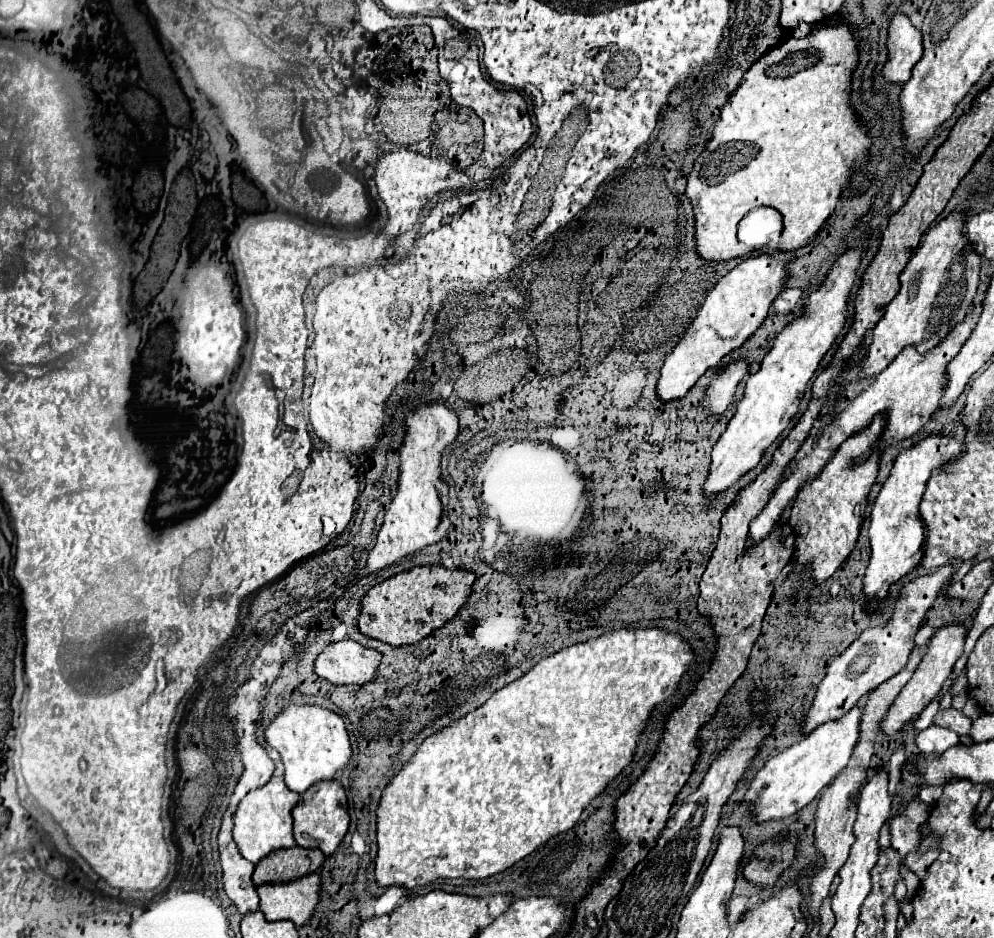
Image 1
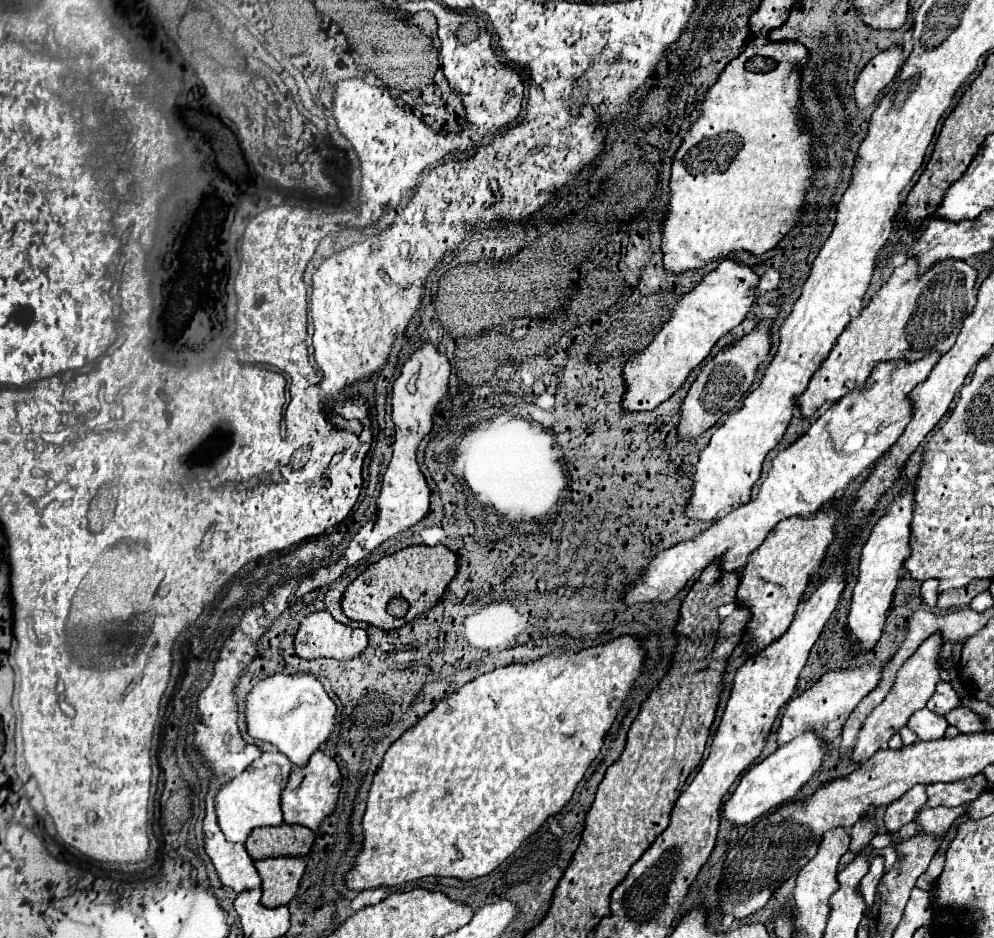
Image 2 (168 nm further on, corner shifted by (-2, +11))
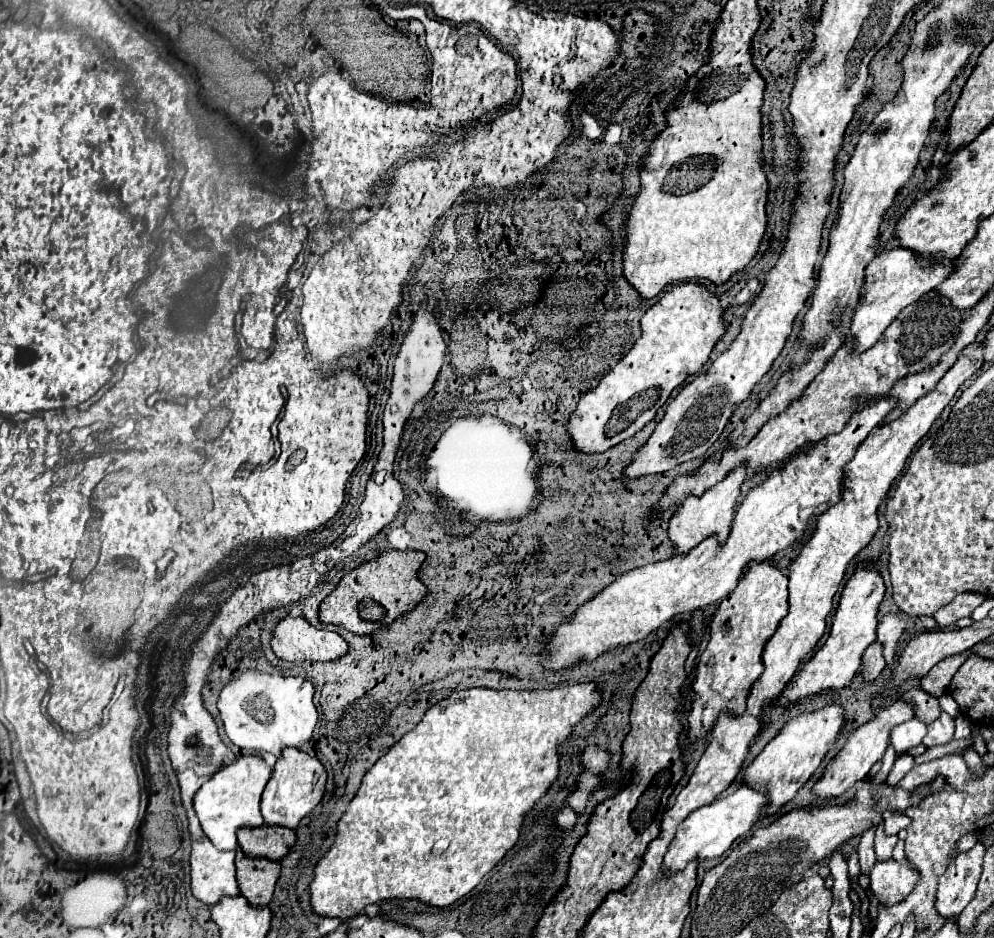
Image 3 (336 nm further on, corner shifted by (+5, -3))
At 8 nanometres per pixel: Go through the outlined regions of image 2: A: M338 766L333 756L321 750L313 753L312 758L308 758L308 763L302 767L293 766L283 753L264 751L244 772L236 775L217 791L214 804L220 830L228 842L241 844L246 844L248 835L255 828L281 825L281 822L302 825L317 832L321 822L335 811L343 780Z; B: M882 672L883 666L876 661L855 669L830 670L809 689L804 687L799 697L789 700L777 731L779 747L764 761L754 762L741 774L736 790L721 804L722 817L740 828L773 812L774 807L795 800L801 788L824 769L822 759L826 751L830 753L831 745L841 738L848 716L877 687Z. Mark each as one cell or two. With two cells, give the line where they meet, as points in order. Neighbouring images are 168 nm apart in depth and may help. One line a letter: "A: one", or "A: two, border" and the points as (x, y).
A: two, border (293, 766), (280, 793), (280, 808), (283, 821)
B: two, border (779, 746), (808, 730), (815, 732), (830, 746)

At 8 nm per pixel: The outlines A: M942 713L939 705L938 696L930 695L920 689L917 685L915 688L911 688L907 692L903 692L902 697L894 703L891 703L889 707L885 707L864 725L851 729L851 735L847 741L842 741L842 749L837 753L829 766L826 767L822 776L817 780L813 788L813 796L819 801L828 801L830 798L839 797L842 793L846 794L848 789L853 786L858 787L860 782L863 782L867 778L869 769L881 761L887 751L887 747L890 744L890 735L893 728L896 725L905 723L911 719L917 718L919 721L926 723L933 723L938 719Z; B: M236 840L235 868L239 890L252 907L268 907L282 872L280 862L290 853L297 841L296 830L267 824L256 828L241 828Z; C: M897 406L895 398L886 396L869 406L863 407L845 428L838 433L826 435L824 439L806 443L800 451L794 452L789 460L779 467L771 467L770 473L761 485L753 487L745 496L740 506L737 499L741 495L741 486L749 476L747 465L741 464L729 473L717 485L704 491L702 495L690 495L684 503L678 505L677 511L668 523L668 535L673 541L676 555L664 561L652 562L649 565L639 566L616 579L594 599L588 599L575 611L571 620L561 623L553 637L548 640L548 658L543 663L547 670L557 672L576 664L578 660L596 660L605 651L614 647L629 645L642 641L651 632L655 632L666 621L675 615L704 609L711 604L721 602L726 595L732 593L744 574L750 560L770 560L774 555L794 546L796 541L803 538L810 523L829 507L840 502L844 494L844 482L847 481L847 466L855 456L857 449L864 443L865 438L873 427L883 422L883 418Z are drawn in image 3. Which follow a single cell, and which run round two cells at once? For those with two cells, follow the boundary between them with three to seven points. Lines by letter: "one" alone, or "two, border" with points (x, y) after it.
A: two, border (901, 698), (905, 698), (914, 705), (916, 717)
B: two, border (237, 847), (248, 856), (264, 857), (279, 862)
C: two, border (738, 506), (729, 534), (724, 541), (721, 542), (713, 533), (685, 553), (676, 554)

